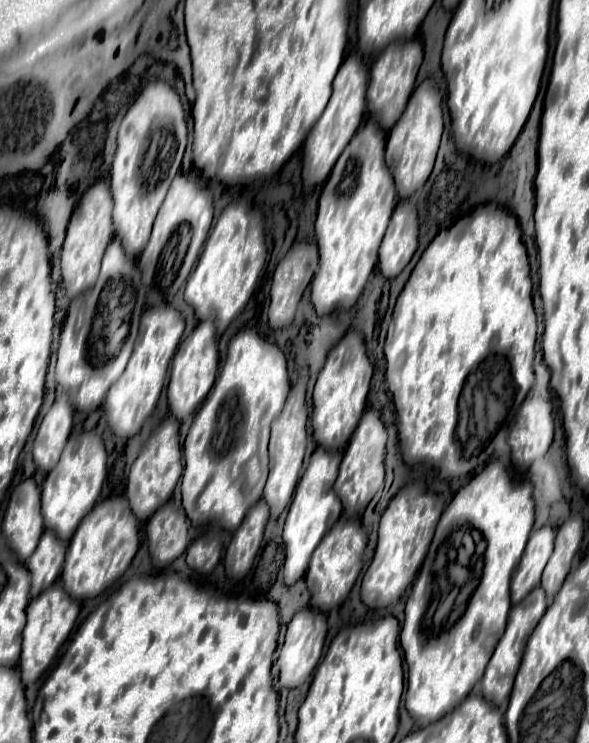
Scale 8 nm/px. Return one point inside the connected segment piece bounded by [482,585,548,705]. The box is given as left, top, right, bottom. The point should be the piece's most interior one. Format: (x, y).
(497, 682)

